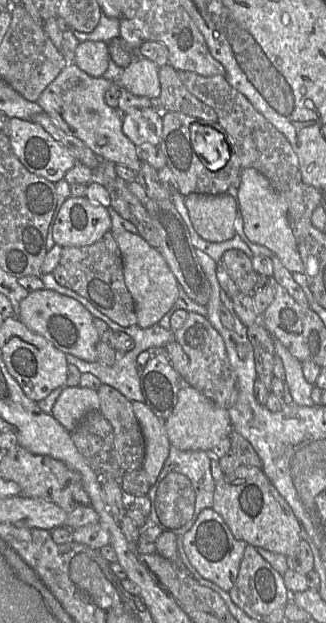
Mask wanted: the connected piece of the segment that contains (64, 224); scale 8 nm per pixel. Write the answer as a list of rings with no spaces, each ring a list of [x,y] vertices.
[[[70,196],[56,213],[52,228],[52,239],[61,247],[83,247],[98,241],[111,231],[112,220],[108,208],[91,202],[87,197]]]

